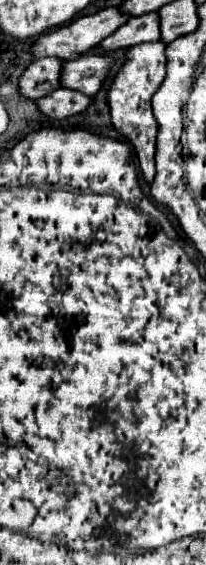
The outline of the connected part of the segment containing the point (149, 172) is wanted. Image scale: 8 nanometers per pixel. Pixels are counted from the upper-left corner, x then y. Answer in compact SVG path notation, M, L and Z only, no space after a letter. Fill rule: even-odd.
M163 41L131 47L125 65L117 71L107 95L111 107L111 123L123 137L127 137L133 143L137 151L139 167L147 183L151 183L155 177L155 149L157 149L157 133L159 133L159 123L151 113L151 97L155 95L155 89L159 89L159 81L165 79L165 69L167 69L165 47L167 43Z

